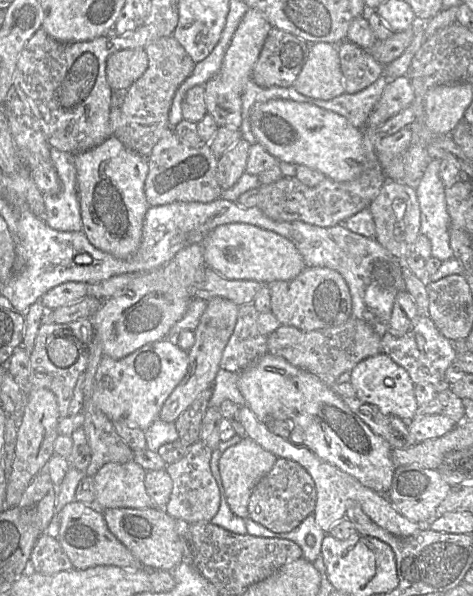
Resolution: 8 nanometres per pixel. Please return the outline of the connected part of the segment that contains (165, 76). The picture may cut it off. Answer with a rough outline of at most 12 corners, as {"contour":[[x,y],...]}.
{"contour":[[173,37],[145,47],[115,136],[148,159],[195,62]]}

